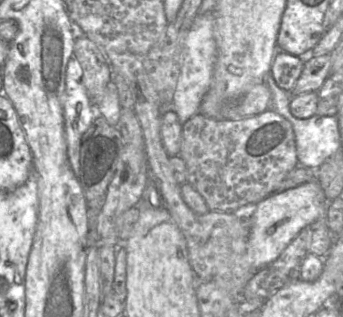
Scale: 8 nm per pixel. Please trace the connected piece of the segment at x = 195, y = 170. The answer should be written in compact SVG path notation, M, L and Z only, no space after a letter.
M272 109L260 114L246 117L239 120L213 119L202 113L197 113L182 125L182 140L179 156L184 160L187 167L187 183L192 185L204 198L210 211L235 212L248 204L256 204L269 195L276 192L276 189L283 178L292 171L298 164L295 137L290 122Z

